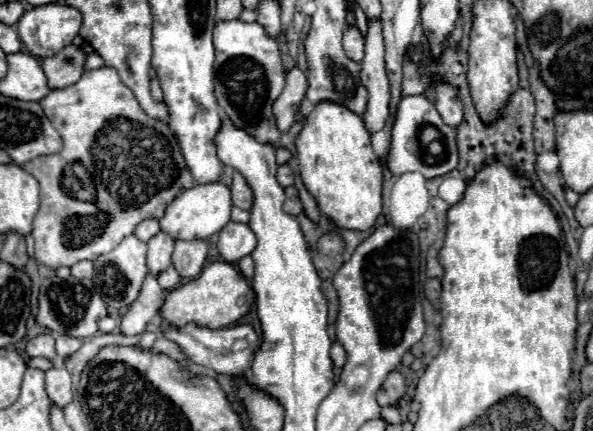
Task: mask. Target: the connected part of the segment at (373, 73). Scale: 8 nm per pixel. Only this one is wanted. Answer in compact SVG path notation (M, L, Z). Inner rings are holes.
M378 19L368 21L368 33L364 37L364 59L362 65L362 83L368 89L368 109L364 115L366 129L370 133L384 127L388 119L388 77L384 69L384 41L382 41L382 25Z

